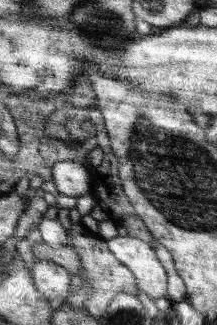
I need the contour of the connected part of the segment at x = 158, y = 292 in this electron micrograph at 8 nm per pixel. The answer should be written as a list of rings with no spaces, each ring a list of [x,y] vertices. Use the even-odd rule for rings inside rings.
[[[117,235],[108,241],[112,252],[136,277],[136,285],[151,299],[163,298],[167,286],[165,266],[159,261],[154,247],[144,239]]]

